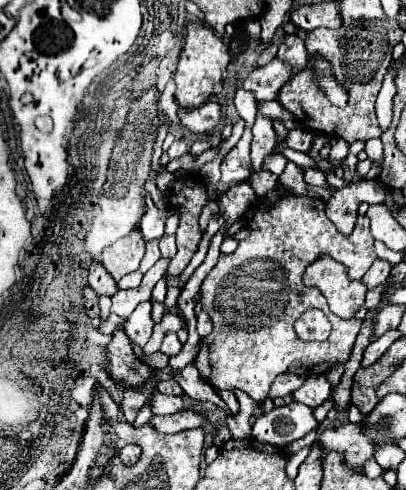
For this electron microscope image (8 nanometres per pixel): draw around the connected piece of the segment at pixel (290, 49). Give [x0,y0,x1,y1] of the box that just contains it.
[277,34,307,72]

